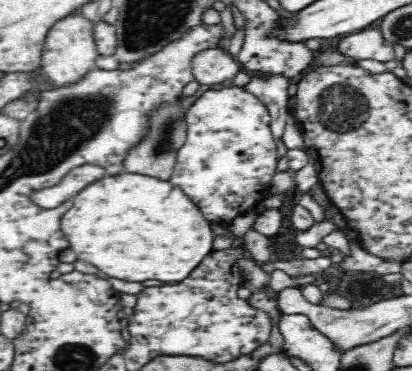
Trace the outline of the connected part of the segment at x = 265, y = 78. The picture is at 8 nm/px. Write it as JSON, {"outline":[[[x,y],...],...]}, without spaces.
{"outline":[[[255,72],[250,78],[248,84],[244,88],[258,97],[270,111],[271,121],[270,128],[272,129],[275,144],[277,145],[277,156],[279,159],[286,156],[289,151],[281,139],[285,129],[285,117],[292,110],[289,108],[288,99],[289,85],[291,77],[285,77],[280,73],[265,73]]]}

